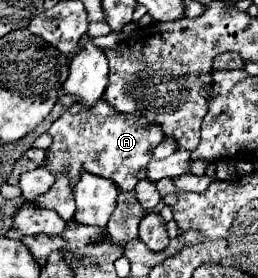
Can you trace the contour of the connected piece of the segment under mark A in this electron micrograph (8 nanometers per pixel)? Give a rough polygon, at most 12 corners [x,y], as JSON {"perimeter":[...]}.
{"perimeter":[[105,98],[51,124],[41,168],[71,188],[91,172],[133,190],[159,124]]}

